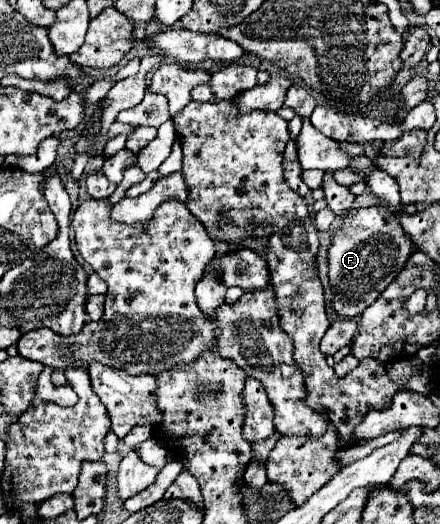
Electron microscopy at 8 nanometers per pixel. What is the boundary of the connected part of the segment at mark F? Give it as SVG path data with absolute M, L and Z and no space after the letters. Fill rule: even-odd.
M371 206L353 210L343 218L343 224L333 234L329 248L329 280L331 306L341 318L355 318L395 280L407 256L415 250L409 236L405 236L397 216L385 206Z

